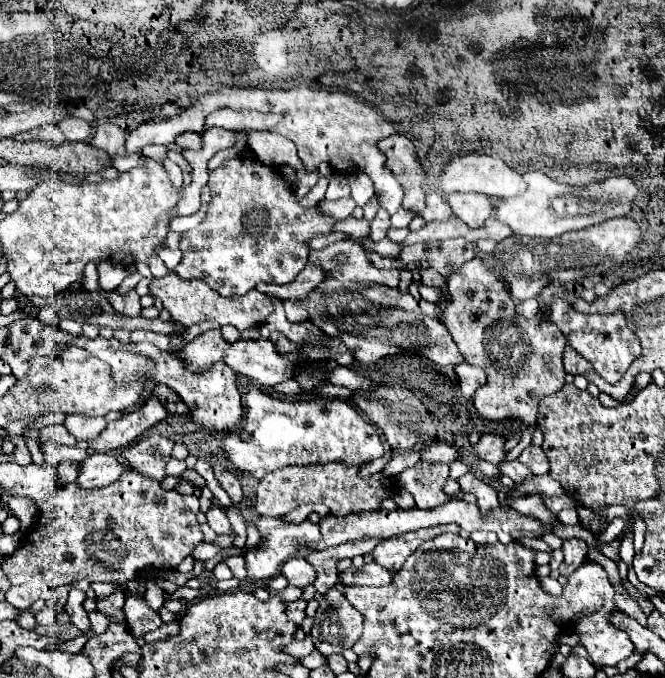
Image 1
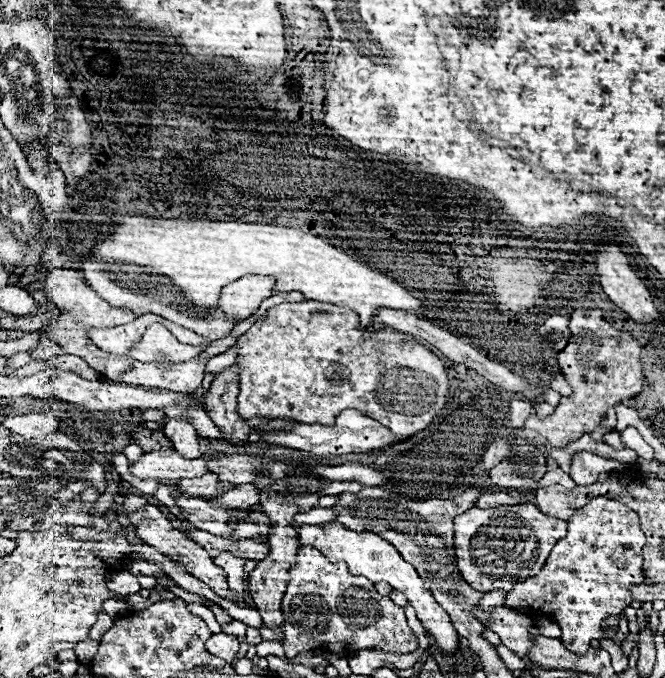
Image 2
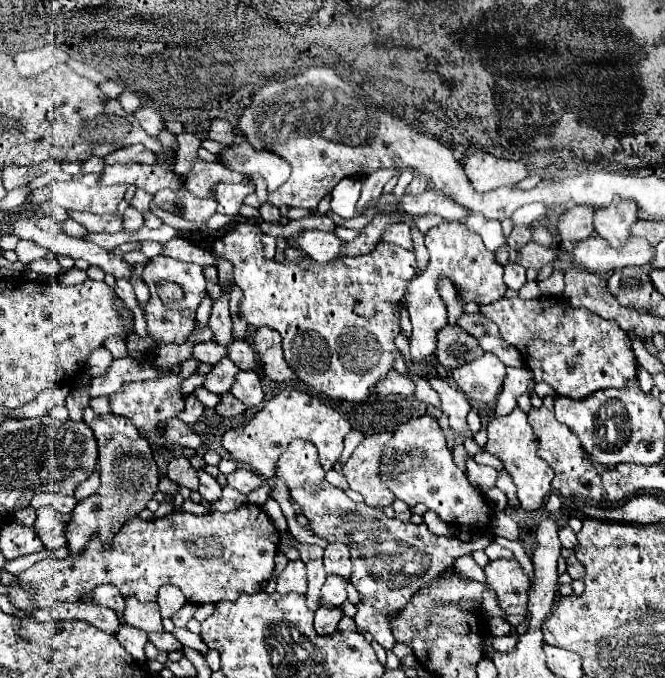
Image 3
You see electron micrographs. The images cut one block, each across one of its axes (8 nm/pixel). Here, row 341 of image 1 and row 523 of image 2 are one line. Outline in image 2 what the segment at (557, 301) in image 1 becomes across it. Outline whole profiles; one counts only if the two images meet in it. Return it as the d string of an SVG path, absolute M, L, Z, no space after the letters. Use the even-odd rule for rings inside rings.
M596 496L576 510L568 520L568 534L552 548L542 572L524 582L516 582L506 596L506 606L520 612L544 612L562 628L562 644L584 654L590 640L614 638L616 628L602 628L608 616L618 616L630 606L630 586L642 578L642 546L646 536L640 530L638 514L628 506Z

